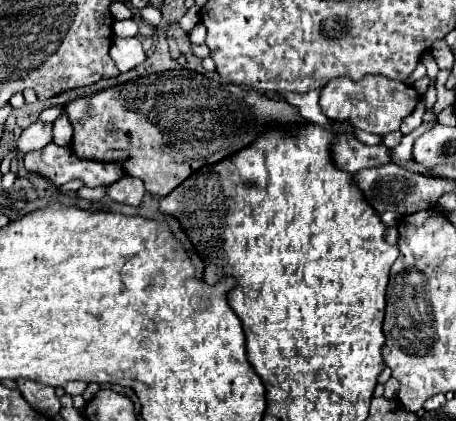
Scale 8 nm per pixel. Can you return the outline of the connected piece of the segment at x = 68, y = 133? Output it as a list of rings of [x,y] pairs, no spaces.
[[[66,114],[53,123],[53,142],[62,147],[69,147],[73,137],[73,128]]]

